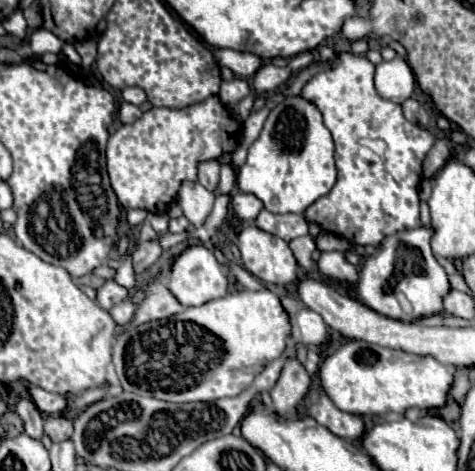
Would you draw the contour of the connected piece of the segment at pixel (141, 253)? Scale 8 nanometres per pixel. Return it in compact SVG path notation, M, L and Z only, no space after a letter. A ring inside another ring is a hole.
M152 239L152 241L142 241L142 243L138 243L138 245L132 249L132 253L130 253L132 265L134 265L134 273L140 275L140 273L146 271L148 267L152 267L152 265L158 261L160 255L162 255L162 247L160 247L158 241Z

